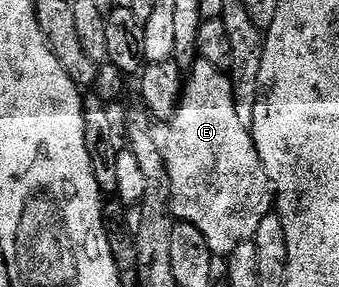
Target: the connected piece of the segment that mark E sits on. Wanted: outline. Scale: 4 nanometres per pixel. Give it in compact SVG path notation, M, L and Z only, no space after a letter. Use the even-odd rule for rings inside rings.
M197 58L187 72L184 93L176 112L167 121L153 126L152 136L162 161L166 163L166 173L170 175L172 214L177 220L194 225L198 233L206 237L206 245L210 245L216 257L227 257L238 249L238 245L253 242L258 225L262 225L262 217L273 214L276 192L266 173L266 165L262 165L262 157L258 157L250 128L242 125L234 109L231 78L214 69L210 61Z

